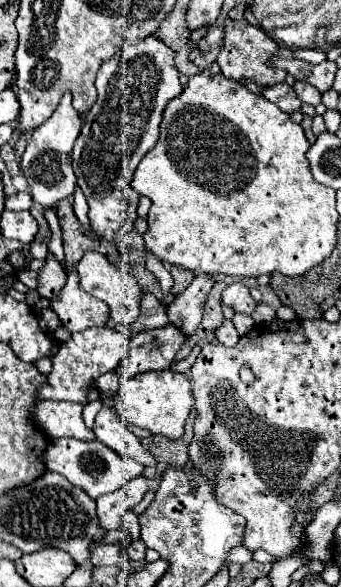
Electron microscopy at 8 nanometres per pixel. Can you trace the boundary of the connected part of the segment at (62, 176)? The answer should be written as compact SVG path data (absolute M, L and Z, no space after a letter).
M64 93L54 113L28 137L28 145L22 155L20 167L30 185L32 201L40 203L44 209L56 209L58 201L72 195L76 189L76 177L72 171L70 153L76 137L80 135L80 127L82 127L82 121L78 111L72 107L72 95Z

